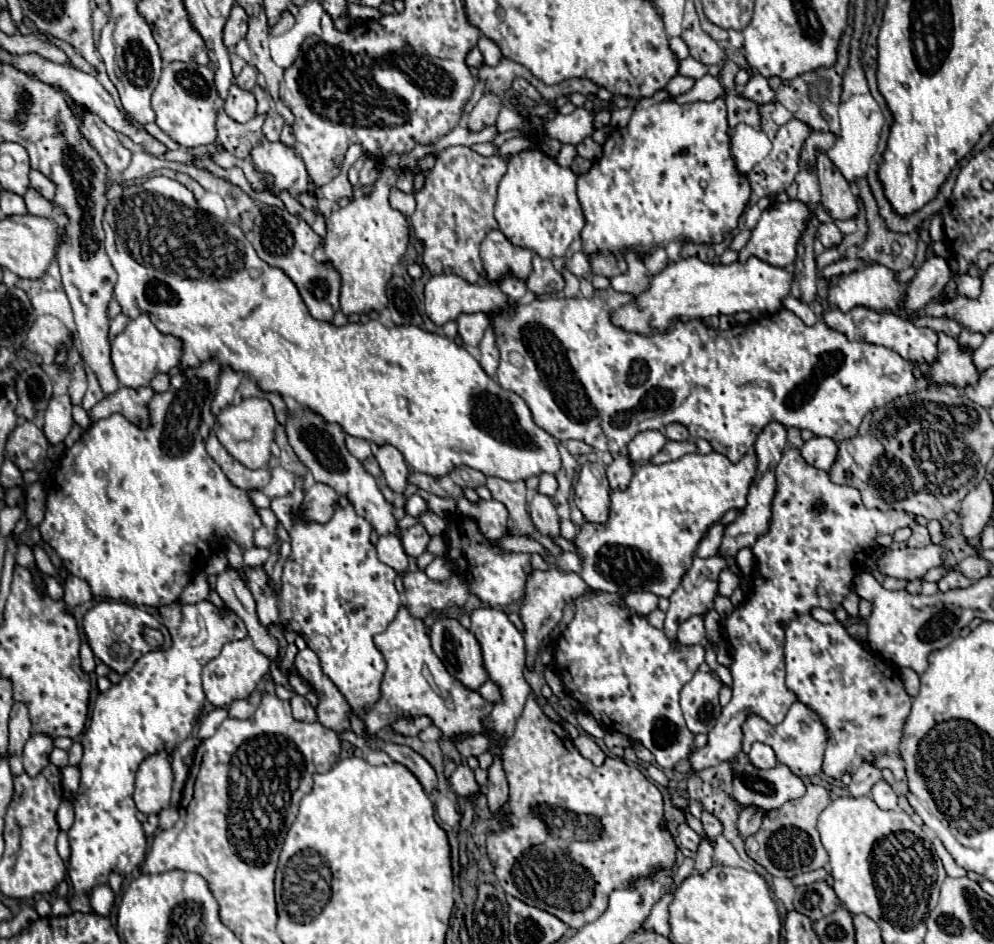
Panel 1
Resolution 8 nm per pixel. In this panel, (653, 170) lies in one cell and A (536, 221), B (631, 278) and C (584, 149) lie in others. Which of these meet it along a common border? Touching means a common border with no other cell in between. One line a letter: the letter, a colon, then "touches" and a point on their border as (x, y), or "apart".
A: touches (580, 205)
B: touches (624, 260)
C: touches (600, 156)

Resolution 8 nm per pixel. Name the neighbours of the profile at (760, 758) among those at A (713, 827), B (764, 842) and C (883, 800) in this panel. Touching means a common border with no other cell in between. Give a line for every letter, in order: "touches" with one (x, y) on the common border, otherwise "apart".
A: apart
B: apart
C: apart

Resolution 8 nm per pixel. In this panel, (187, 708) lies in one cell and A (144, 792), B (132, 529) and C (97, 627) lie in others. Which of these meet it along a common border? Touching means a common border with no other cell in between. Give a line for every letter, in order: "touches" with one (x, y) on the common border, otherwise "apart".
A: touches (135, 777)
B: touches (167, 603)
C: touches (168, 633)

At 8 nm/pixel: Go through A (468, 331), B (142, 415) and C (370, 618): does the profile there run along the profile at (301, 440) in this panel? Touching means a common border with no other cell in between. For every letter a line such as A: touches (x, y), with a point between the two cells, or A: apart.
A: apart
B: apart
C: touches (362, 516)

